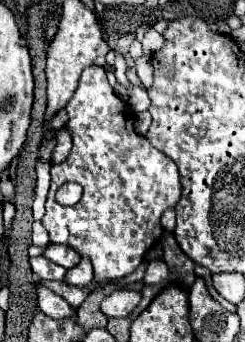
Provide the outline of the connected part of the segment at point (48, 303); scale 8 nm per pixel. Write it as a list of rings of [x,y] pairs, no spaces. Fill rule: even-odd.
[[[37,282],[37,300],[39,300],[39,310],[53,318],[69,318],[75,314],[75,308],[71,308],[61,296],[45,288],[41,282]]]

